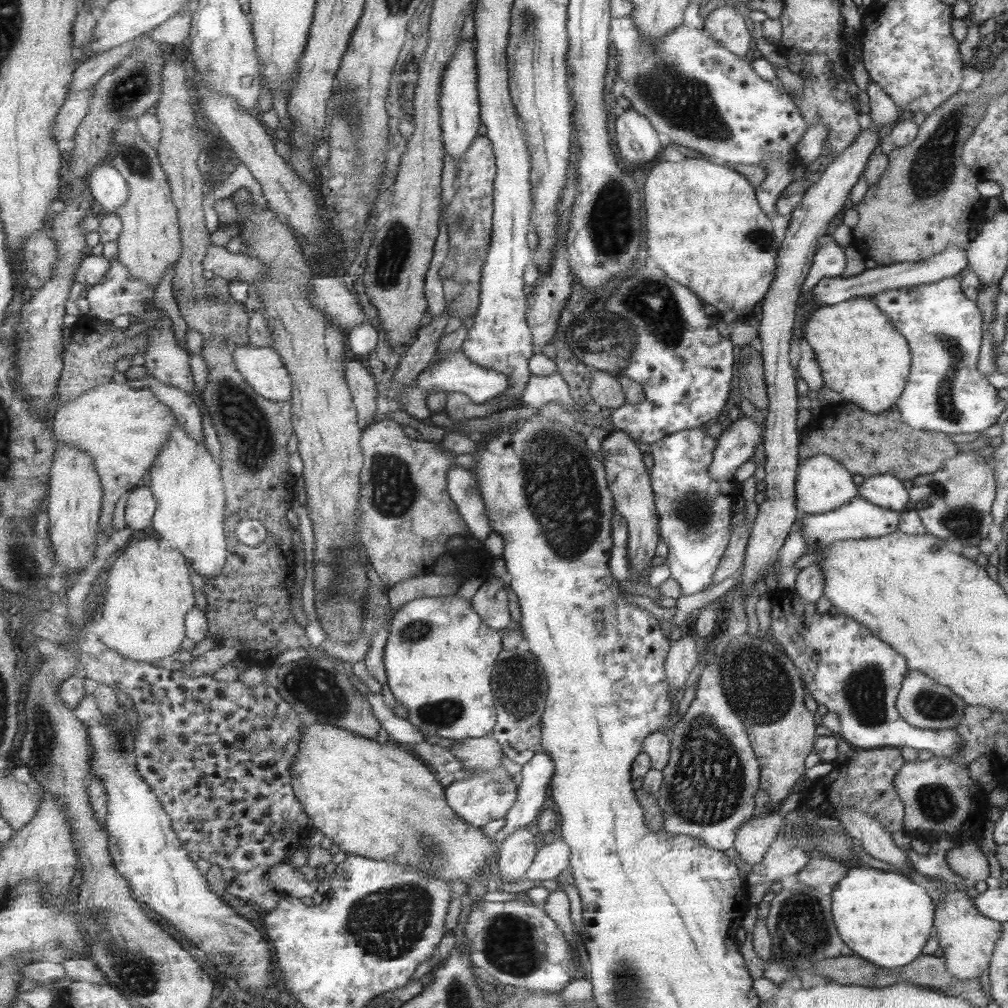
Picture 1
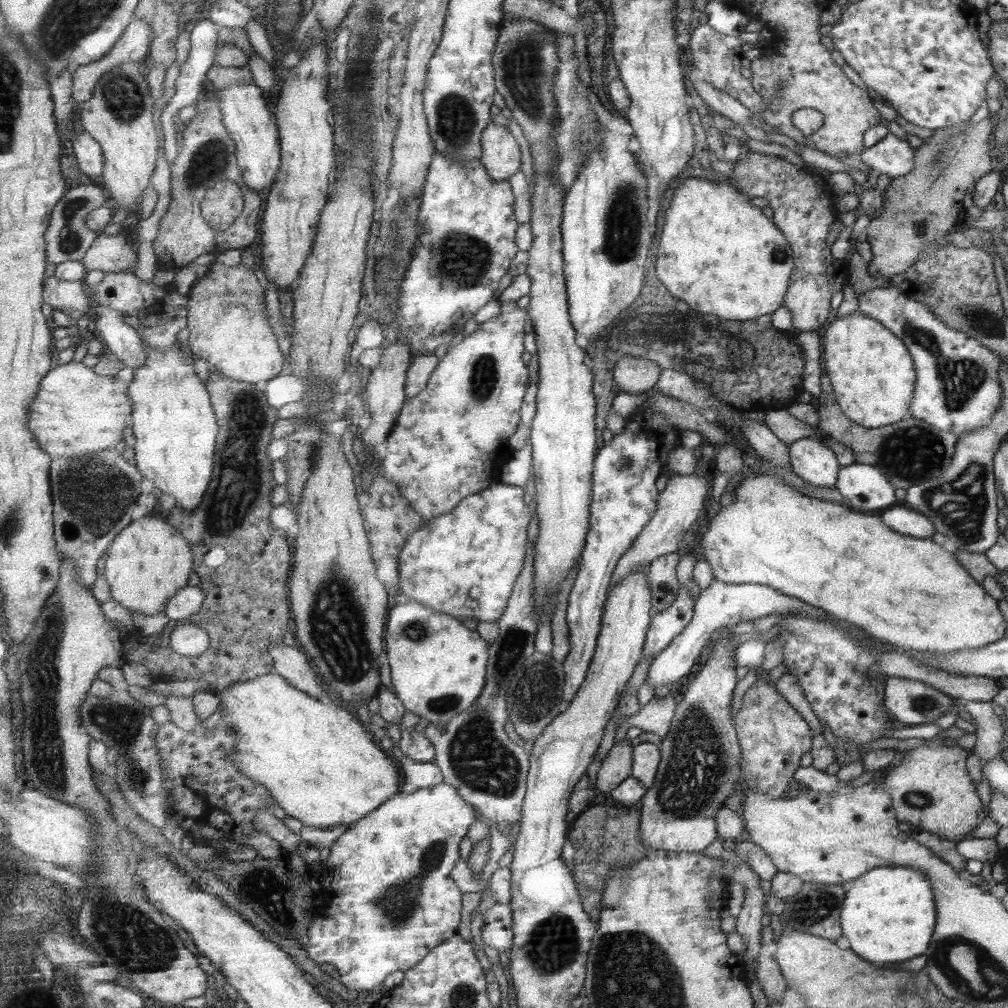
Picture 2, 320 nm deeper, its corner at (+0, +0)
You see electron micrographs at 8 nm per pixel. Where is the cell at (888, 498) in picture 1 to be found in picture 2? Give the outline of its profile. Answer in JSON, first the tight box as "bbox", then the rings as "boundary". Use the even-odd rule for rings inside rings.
{"bbox":[834,463,895,511],"boundary":[[[851,463],[840,467],[834,486],[855,511],[888,508],[895,502],[888,477],[867,464]]]}

